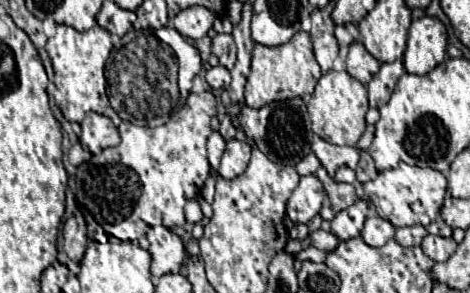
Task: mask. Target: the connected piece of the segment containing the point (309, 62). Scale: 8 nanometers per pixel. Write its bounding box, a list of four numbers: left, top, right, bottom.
[245,32,321,108]

